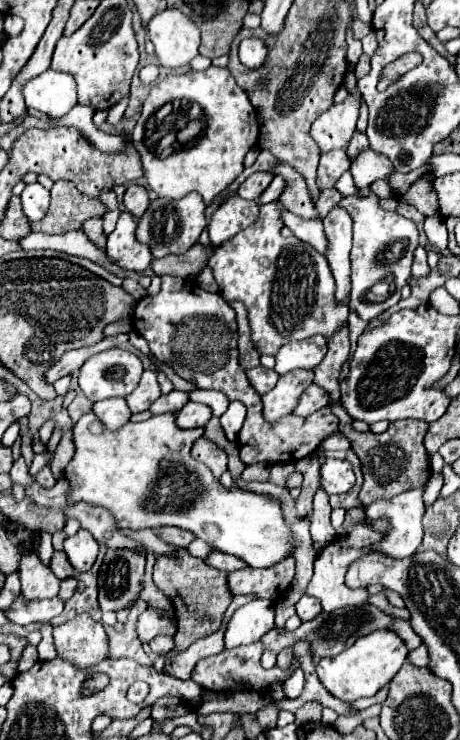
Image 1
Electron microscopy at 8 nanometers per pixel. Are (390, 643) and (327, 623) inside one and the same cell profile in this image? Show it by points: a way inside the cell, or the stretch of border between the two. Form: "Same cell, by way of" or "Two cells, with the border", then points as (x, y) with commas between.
Two cells, with the border (322, 658), (337, 656), (340, 650), (349, 648), (356, 640), (376, 630), (395, 631), (403, 639), (409, 651)

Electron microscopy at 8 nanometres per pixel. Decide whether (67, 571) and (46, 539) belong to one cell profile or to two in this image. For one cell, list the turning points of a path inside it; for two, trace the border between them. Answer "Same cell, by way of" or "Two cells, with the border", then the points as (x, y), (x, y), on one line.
Two cells, with the border (50, 567), (55, 551)

